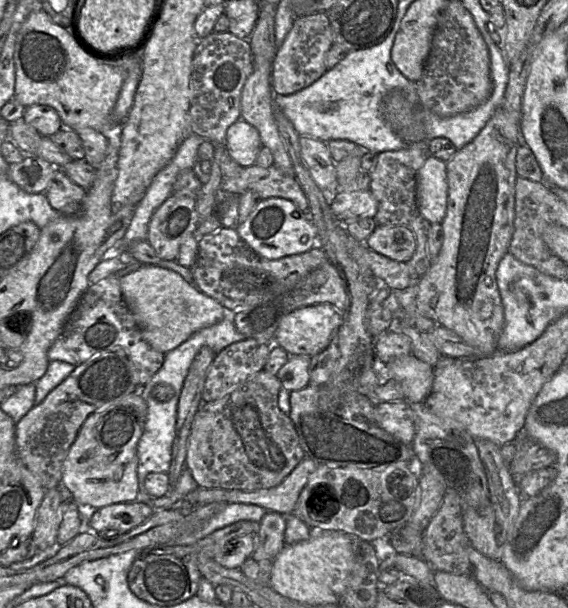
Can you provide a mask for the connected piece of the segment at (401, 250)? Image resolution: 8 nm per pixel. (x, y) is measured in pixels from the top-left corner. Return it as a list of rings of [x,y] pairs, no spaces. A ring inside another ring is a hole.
[[[377,225],[364,243],[374,252],[397,262],[406,262],[411,259],[416,249],[413,232],[401,225]]]

